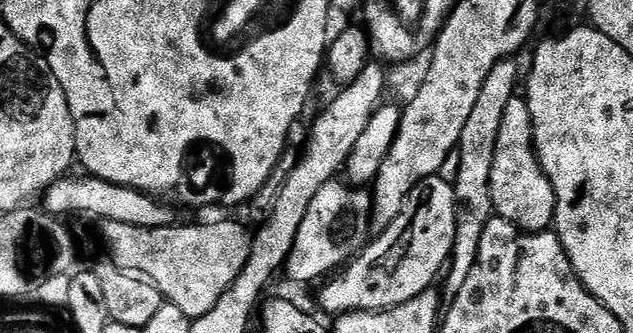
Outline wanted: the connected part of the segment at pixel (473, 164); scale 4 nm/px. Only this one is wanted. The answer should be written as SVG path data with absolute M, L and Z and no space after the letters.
M506 59L491 67L491 75L487 75L487 83L483 83L483 91L479 91L479 99L475 99L467 124L463 126L463 135L459 139L455 152L459 155L459 175L451 183L455 191L455 243L451 260L447 265L445 277L446 298L452 299L463 291L463 283L467 283L467 275L471 275L471 267L475 267L475 259L479 259L479 239L483 239L483 227L494 217L493 200L491 199L491 163L495 163L495 143L499 140L499 127L503 124L503 111L507 111L507 103L518 96L517 80L522 80L523 73L517 70L516 60Z

